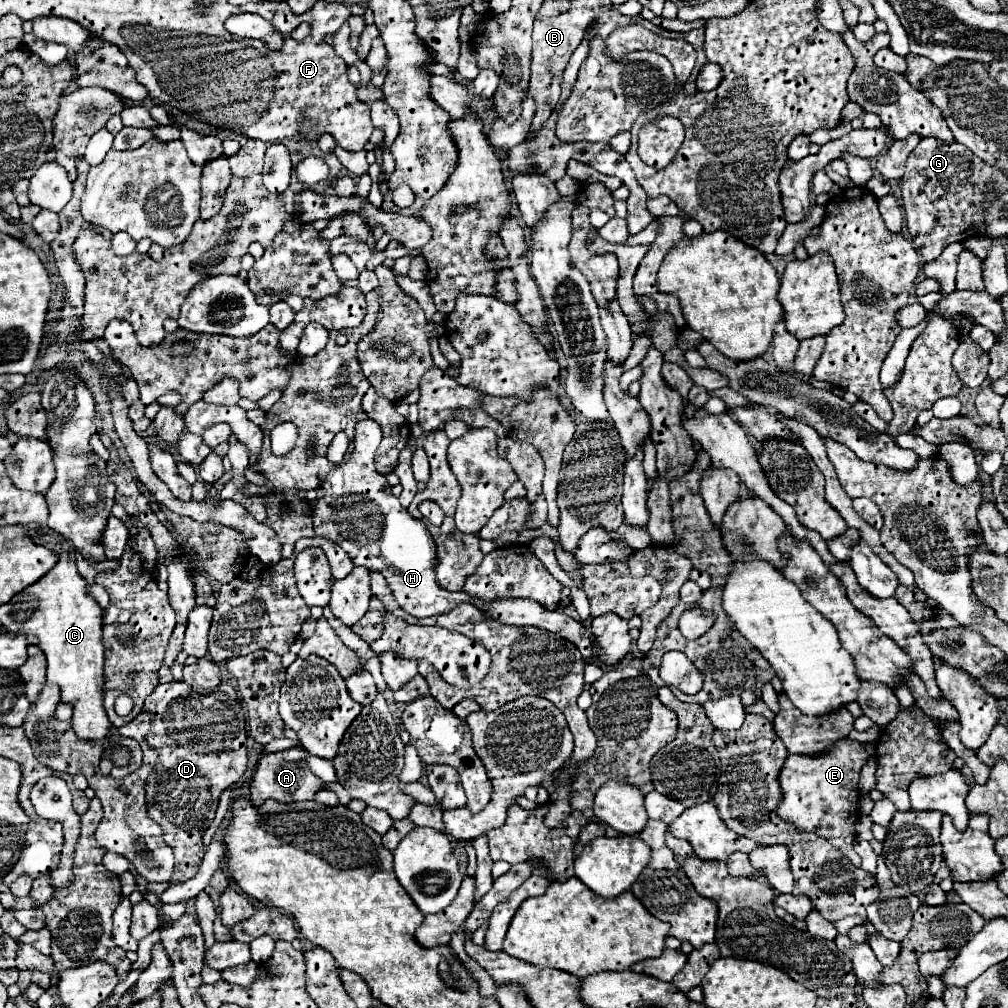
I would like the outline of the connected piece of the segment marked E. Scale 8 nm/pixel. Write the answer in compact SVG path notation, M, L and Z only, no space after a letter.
M838 739L826 755L788 755L778 775L782 787L782 799L778 803L778 815L788 823L794 823L798 831L814 831L840 849L856 867L860 855L852 849L856 839L854 825L858 821L858 777L868 753L862 743L852 739Z

